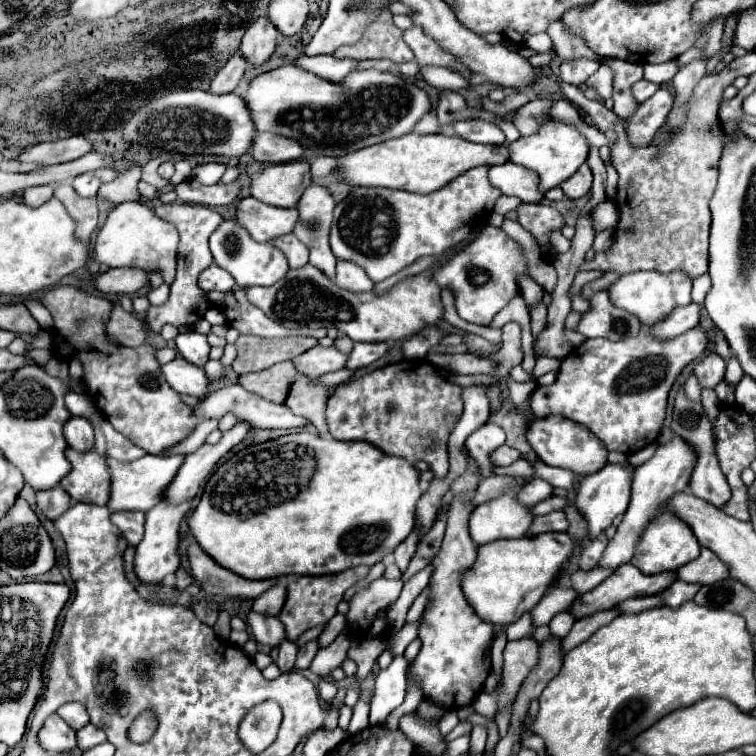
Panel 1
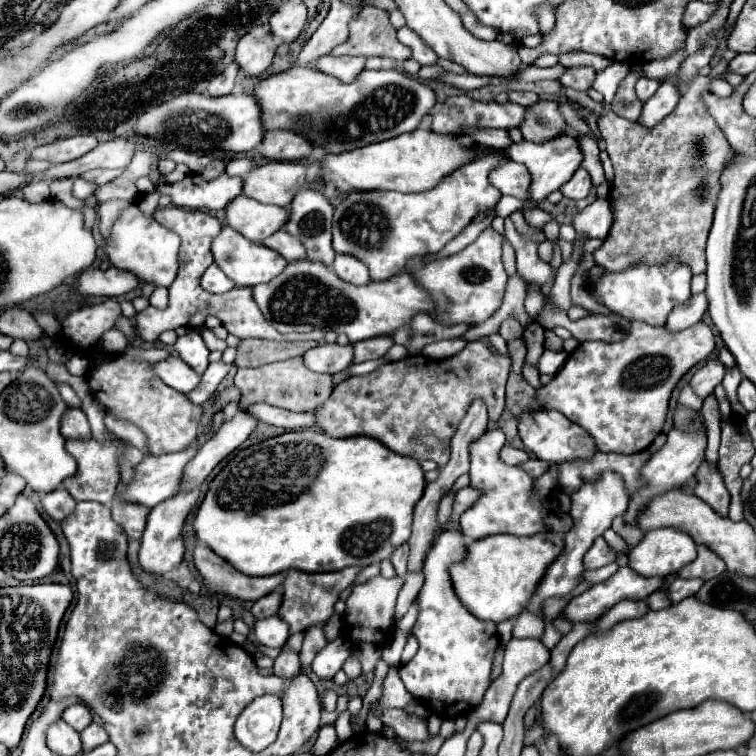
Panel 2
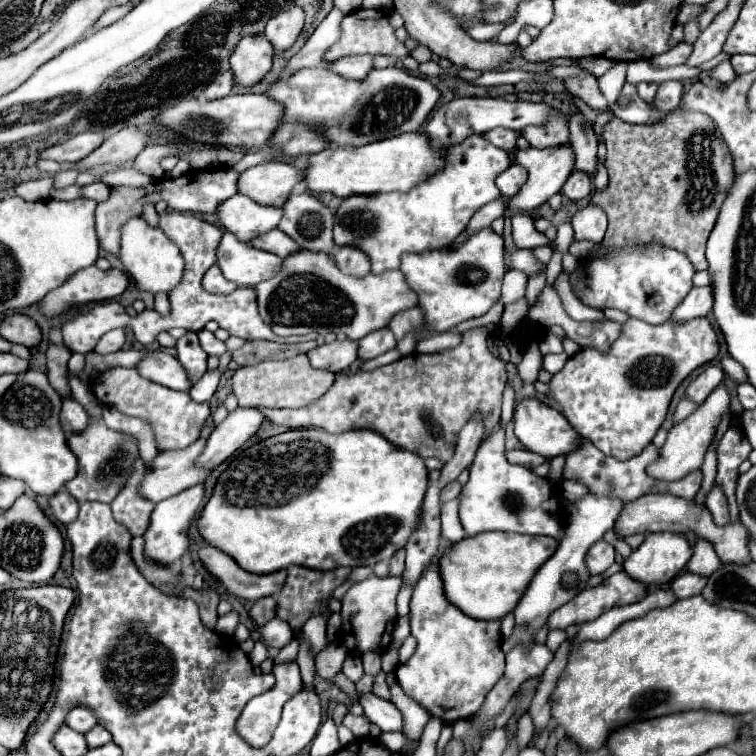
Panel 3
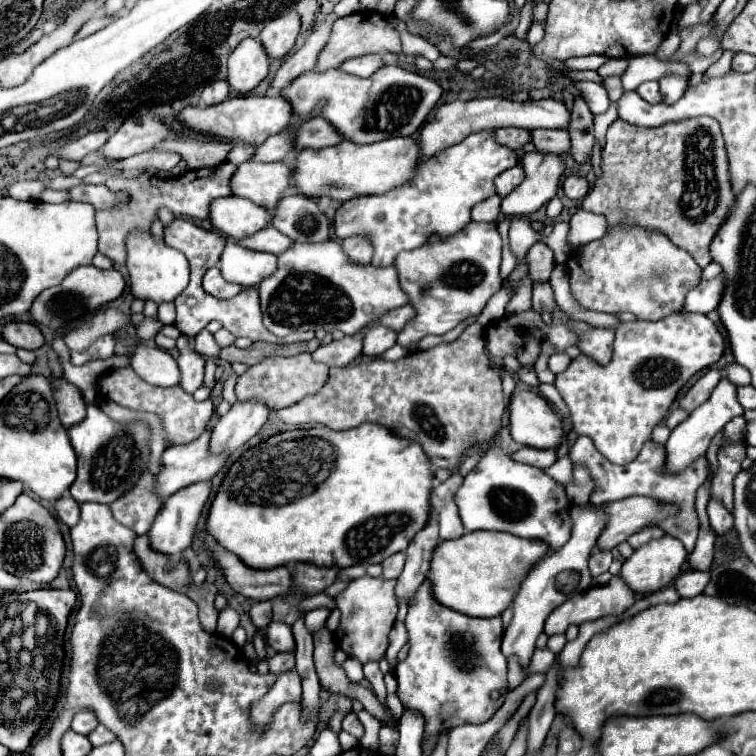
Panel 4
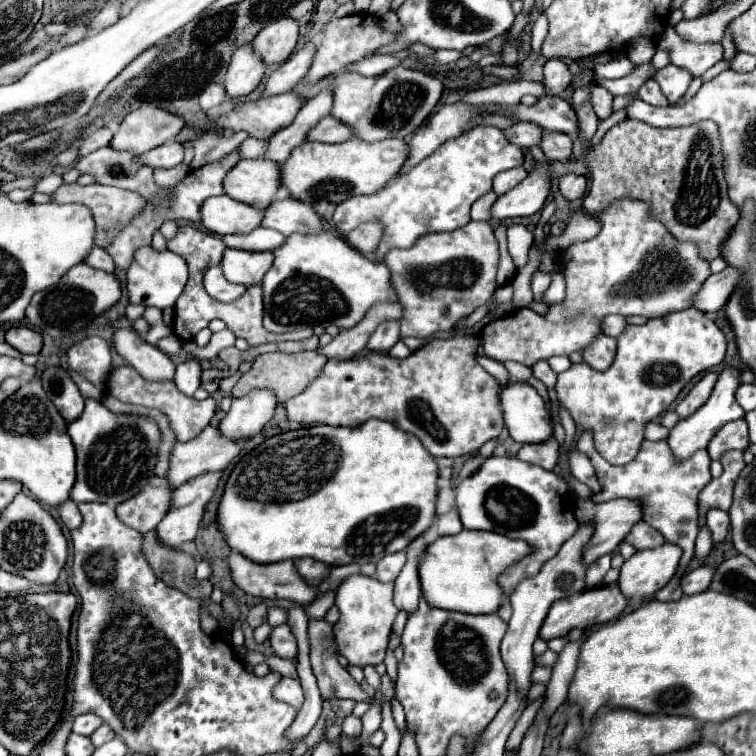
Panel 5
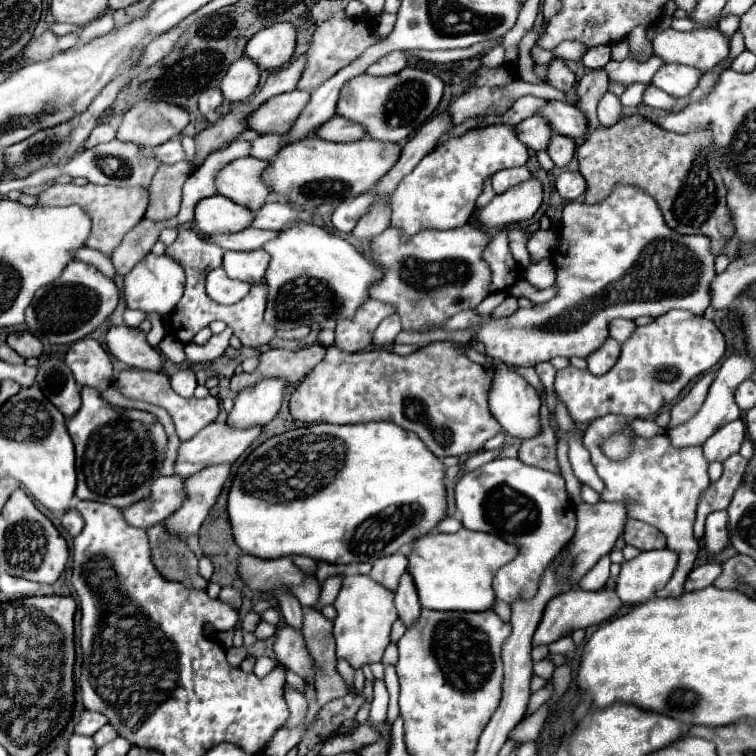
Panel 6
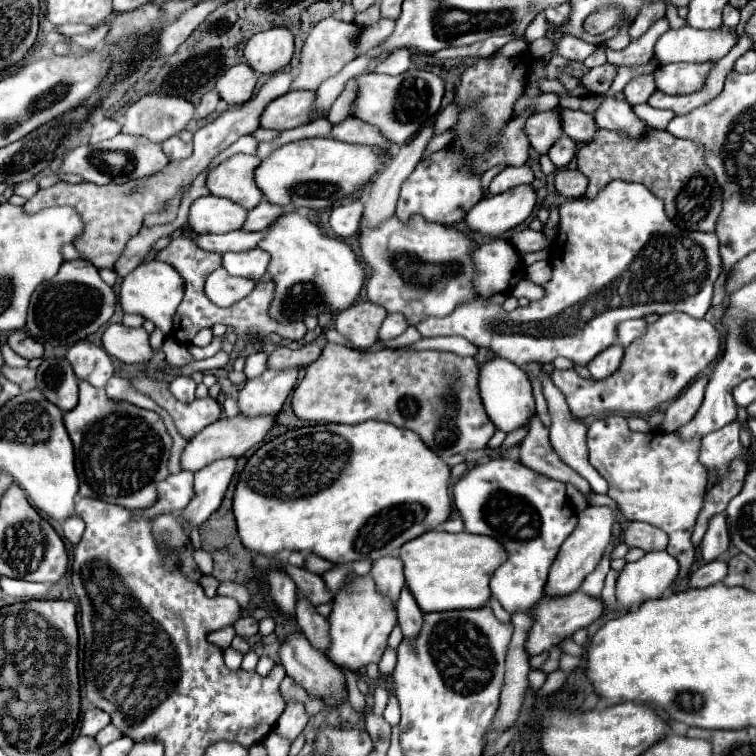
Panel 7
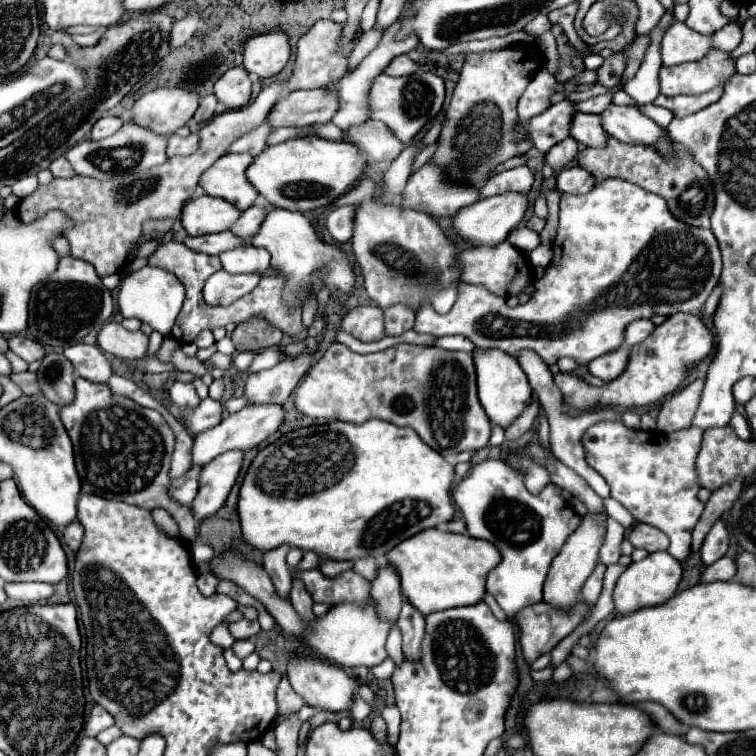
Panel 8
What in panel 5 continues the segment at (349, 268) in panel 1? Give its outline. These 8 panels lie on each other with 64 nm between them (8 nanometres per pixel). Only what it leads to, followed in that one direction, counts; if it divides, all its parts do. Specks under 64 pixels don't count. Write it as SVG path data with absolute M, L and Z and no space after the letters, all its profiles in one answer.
M364 222L364 226L358 226L356 230L352 230L346 240L350 246L354 246L356 250L370 254L376 250L376 246L380 244L384 228L380 226L380 222Z

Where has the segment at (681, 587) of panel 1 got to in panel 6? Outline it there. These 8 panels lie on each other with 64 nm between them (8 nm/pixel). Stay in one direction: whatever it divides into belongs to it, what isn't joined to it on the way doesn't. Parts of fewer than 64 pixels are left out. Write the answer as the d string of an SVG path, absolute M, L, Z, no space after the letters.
M708 562L708 564L694 568L686 578L684 590L692 592L692 590L702 590L702 588L710 586L720 576L720 570L722 570L722 566L716 564L716 562Z

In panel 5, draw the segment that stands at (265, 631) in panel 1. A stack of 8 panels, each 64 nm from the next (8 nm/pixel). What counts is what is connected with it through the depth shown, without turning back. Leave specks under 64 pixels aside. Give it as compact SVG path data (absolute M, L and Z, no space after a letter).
M280 624L272 630L270 634L270 644L276 652L276 656L280 658L288 658L292 662L296 662L296 654L298 654L298 646L296 646L296 638L292 634L292 630L288 628L288 624Z

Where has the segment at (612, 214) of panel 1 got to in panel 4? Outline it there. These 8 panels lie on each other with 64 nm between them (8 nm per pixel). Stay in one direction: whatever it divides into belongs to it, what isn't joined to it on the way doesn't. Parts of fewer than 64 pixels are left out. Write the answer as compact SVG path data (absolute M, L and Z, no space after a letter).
M578 210L572 220L570 220L570 230L568 230L568 246L582 246L592 242L590 238L598 240L606 232L606 218L600 214L592 214L586 210Z

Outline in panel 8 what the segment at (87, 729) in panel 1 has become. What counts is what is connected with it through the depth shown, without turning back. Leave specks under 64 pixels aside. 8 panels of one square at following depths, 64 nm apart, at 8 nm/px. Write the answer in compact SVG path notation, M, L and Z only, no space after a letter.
M110 726L110 728L106 728L104 732L100 732L100 734L96 736L96 740L98 740L98 742L102 742L102 744L106 746L106 744L110 744L112 740L120 738L120 736L122 736L122 730L120 730L118 726Z

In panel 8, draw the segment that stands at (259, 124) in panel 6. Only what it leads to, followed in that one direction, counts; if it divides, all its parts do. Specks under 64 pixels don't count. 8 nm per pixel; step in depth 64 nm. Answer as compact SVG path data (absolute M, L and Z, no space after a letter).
M296 90L276 102L268 114L268 122L274 128L280 126L310 126L330 122L338 108L336 90Z

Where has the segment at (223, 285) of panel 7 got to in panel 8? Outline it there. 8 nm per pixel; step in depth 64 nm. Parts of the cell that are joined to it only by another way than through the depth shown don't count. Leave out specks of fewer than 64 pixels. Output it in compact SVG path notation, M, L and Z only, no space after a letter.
M218 270L206 280L204 300L208 306L228 306L244 294L252 292L260 282L258 274L228 274L226 270Z

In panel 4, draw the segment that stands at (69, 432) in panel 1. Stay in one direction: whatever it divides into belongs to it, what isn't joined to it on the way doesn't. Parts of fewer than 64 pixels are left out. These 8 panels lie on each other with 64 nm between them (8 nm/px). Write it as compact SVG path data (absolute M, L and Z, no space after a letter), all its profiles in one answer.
M50 378L50 386L62 424L70 428L76 422L80 422L80 418L86 416L86 402L80 390L66 378Z

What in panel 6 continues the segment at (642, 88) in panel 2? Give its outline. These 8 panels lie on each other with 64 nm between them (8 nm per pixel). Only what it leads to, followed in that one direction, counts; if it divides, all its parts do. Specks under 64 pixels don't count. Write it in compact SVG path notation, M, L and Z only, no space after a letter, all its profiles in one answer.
M650 84L650 88L644 94L644 104L650 108L658 108L658 110L672 110L672 106L676 104L676 98L670 98L668 94L664 94L662 90Z

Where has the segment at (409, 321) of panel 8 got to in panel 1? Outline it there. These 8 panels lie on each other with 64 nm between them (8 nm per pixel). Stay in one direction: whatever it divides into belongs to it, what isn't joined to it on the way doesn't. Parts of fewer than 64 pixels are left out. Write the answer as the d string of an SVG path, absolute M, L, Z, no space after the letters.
M356 342L354 350L350 352L350 358L346 362L346 368L370 366L378 358L382 358L388 350L390 350L388 342Z

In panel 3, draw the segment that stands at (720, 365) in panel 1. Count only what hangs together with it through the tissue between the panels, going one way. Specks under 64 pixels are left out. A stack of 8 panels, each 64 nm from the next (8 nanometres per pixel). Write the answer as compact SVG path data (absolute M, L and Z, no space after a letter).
M706 366L706 368L690 382L690 386L688 386L688 390L686 390L686 398L700 406L700 404L708 398L708 394L710 394L722 380L724 380L724 372L722 372L720 366Z

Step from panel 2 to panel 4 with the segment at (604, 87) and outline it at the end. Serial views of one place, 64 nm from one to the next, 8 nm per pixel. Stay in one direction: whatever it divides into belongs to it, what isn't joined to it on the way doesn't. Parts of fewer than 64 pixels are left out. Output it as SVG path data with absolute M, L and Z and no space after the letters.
M606 78L604 86L608 90L608 96L612 102L616 102L622 96L622 88L620 88L620 78Z

